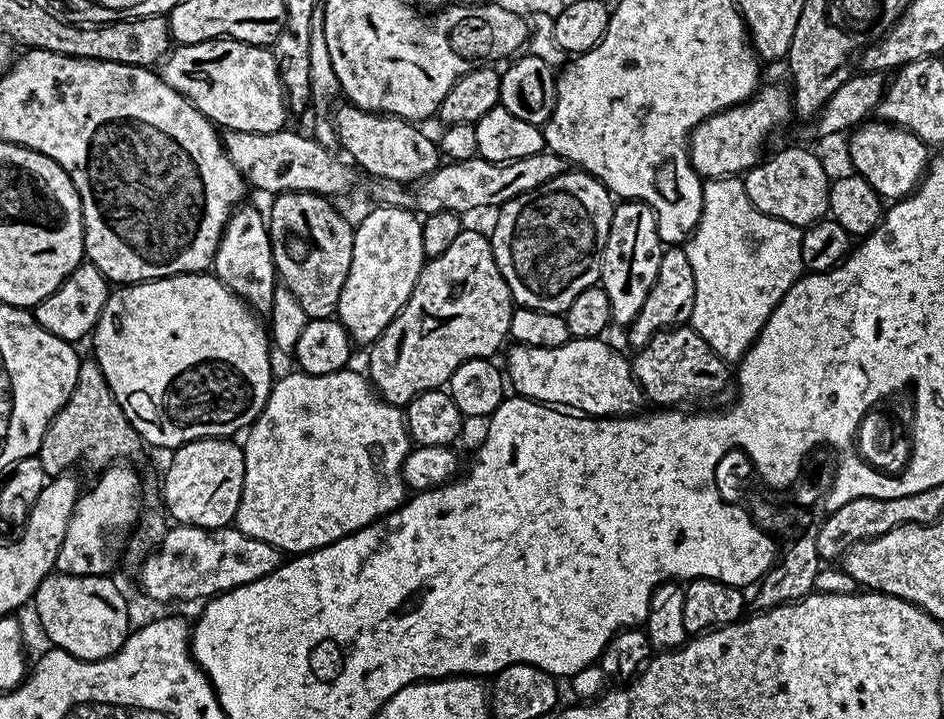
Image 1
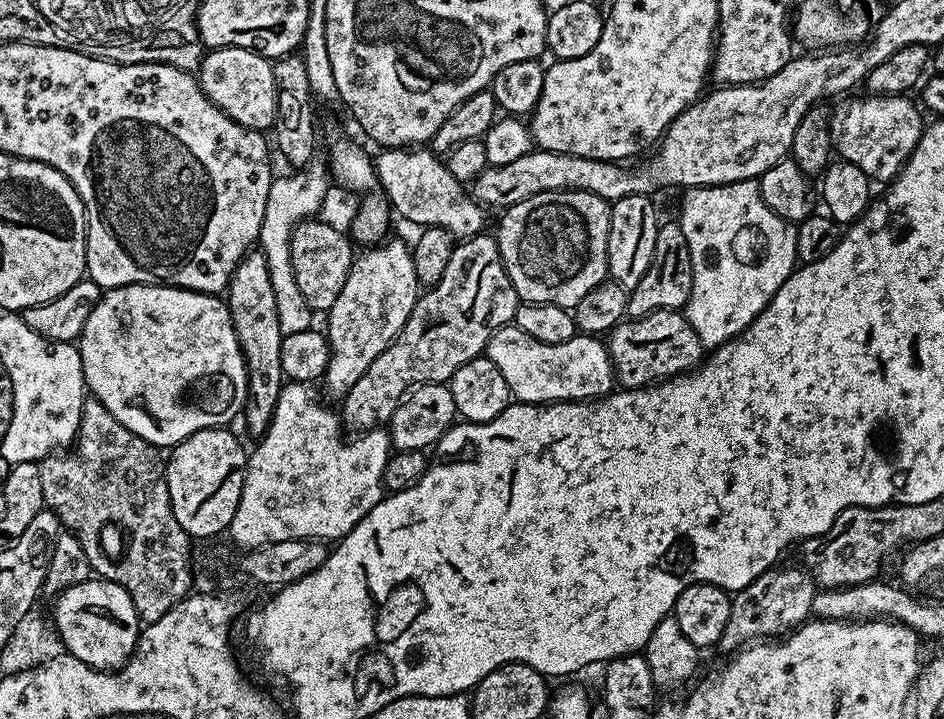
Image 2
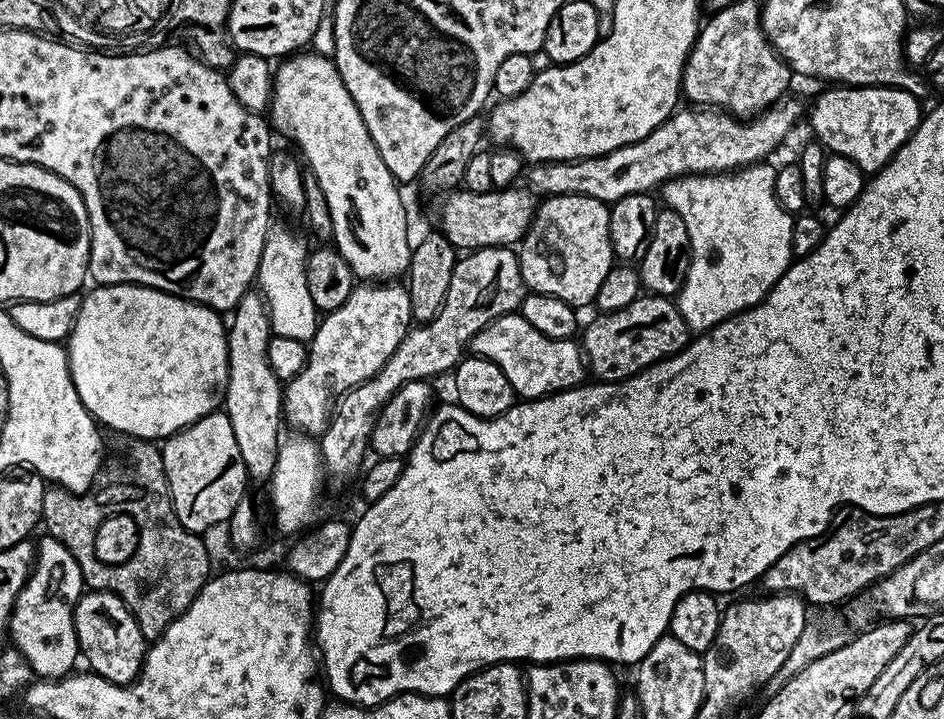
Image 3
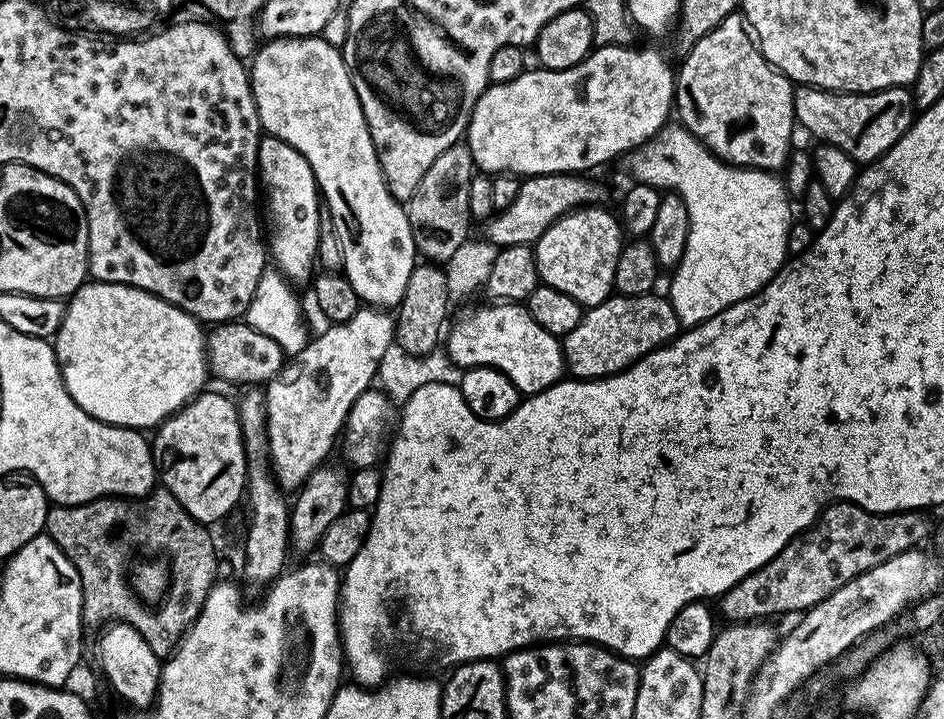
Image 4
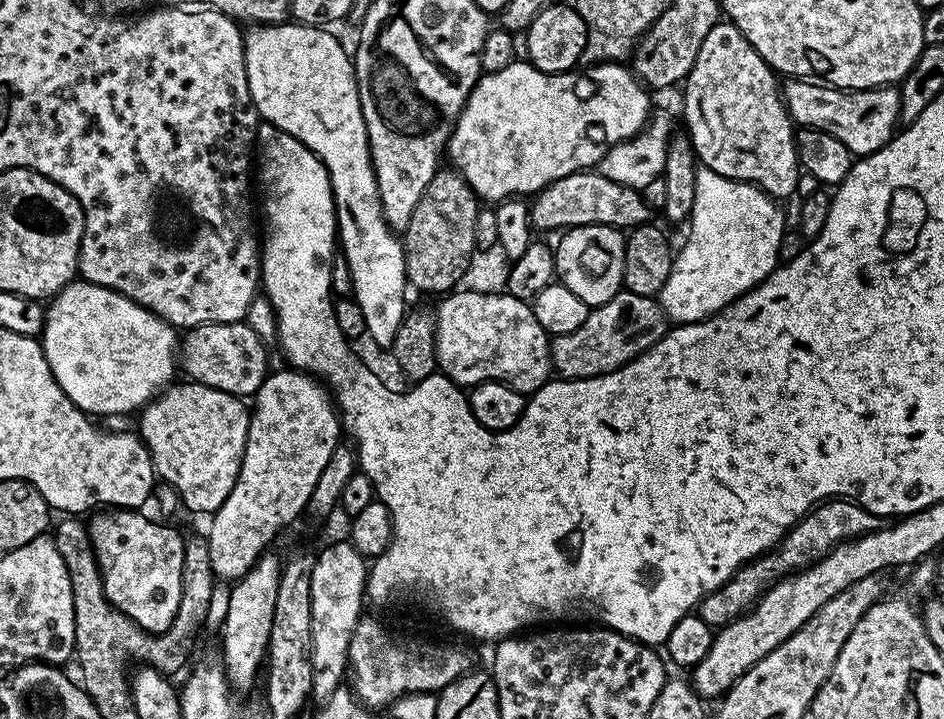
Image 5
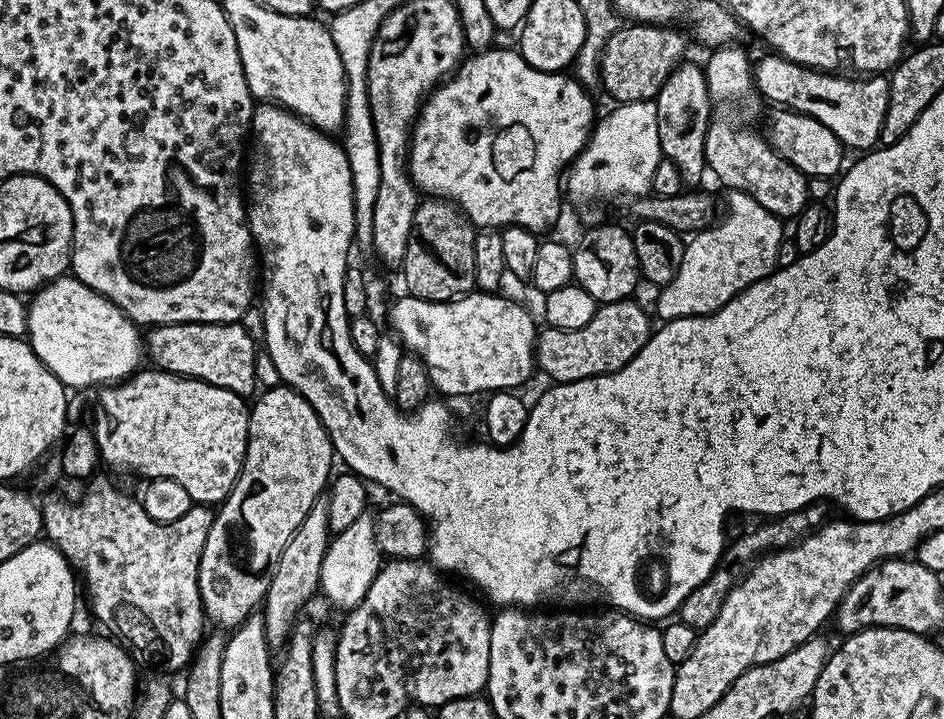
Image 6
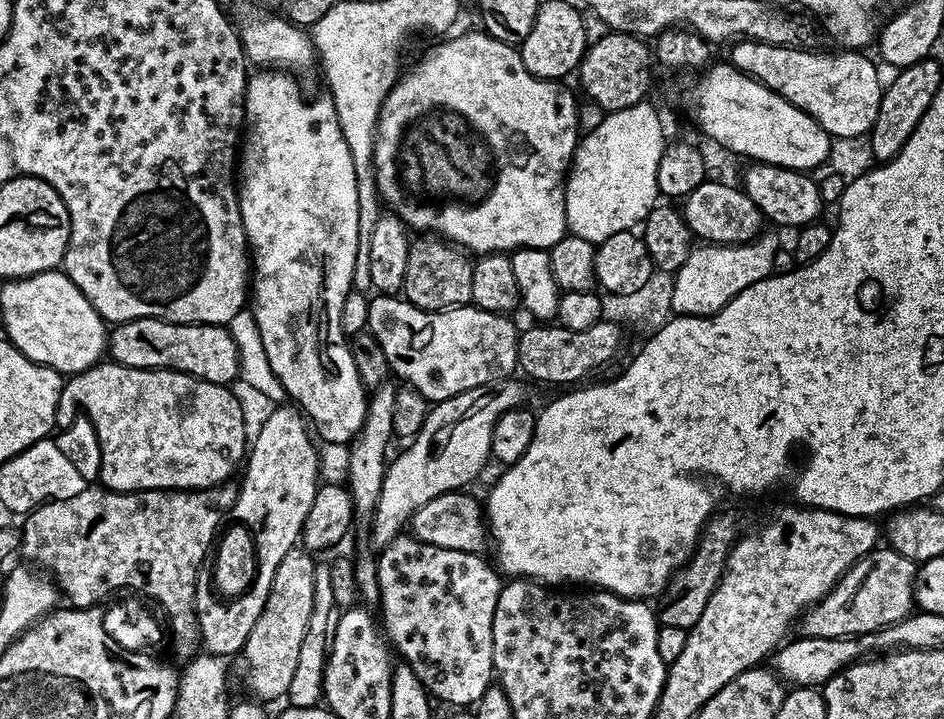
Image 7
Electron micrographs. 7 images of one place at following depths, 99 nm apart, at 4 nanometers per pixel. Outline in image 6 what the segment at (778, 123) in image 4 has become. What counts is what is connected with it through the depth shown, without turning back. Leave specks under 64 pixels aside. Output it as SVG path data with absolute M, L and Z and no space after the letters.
M725 46L723 48L717 48L711 53L712 56L708 60L708 64L703 65L704 77L708 83L708 94L712 99L712 119L709 122L708 133L706 134L706 162L708 163L708 172L711 175L716 175L722 183L725 184L725 189L735 190L737 192L745 192L750 194L750 198L754 198L754 202L758 202L758 206L766 206L766 210L770 210L770 214L781 218L795 218L799 216L801 210L810 203L808 199L808 177L804 176L802 173L797 170L790 162L786 162L786 158L782 158L776 153L772 148L772 145L767 143L763 135L760 136L752 128L747 128L747 124L752 124L756 120L756 116L760 110L760 104L762 105L762 97L759 92L756 90L756 81L754 79L754 64L750 59L748 61L748 56L746 53L740 49L740 46Z

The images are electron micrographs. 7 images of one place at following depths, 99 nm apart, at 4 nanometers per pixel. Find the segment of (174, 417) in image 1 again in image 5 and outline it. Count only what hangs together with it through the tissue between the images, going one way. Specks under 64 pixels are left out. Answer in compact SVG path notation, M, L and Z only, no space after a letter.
M77 278L71 284L67 284L64 289L51 297L50 303L47 305L44 314L44 331L42 333L42 343L44 345L44 353L46 354L46 362L50 366L50 370L54 374L54 378L58 382L58 386L62 386L62 390L81 408L85 414L93 414L97 412L100 416L120 416L123 412L135 413L137 410L143 409L149 400L153 399L165 386L173 383L172 375L178 372L178 332L171 324L165 322L160 316L155 316L149 308L144 308L130 297L124 296L120 292L115 292L109 288L103 288L97 284L89 284L83 278Z

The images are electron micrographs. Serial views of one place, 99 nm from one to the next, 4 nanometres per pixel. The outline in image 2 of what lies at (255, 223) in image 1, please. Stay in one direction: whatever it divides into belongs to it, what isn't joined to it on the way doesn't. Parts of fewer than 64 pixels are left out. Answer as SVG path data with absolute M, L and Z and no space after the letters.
M252 250L240 259L226 289L226 303L248 371L248 400L244 403L242 421L253 432L253 437L259 438L268 429L278 394L286 383L282 370L282 342L285 336L282 326L278 326L278 302L274 299L270 266L266 266L263 252Z

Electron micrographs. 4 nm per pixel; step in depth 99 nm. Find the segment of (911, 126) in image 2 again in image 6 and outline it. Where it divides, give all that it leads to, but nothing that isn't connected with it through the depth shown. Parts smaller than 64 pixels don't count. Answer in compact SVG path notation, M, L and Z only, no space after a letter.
M768 54L770 56L764 56L759 61L758 59L754 64L754 79L756 81L756 90L760 93L761 97L765 101L768 100L772 104L772 106L779 106L781 109L790 111L790 112L801 112L802 114L806 114L810 118L818 118L818 122L822 122L822 126L826 126L830 130L834 130L834 134L836 137L844 143L845 149L852 150L852 148L860 148L859 150L868 150L873 147L879 141L880 131L882 130L882 122L886 118L886 106L888 105L888 82L887 79L883 75L880 74L872 74L867 78L858 78L862 80L847 80L844 77L844 74L833 74L831 71L820 71L817 68L808 68L806 65L800 65L798 62L787 60L782 55L777 54Z

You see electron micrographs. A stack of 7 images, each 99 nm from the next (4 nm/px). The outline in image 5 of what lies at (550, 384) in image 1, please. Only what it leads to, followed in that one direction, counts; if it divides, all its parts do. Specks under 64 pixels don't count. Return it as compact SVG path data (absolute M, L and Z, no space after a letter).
M463 290L453 291L451 294L445 295L444 300L437 308L434 308L436 321L436 362L439 371L445 376L449 376L454 383L461 386L475 386L484 384L487 380L501 380L503 384L509 384L514 390L531 394L537 392L542 385L548 383L552 367L552 349L550 347L550 337L548 333L542 330L542 326L538 326L538 318L534 318L534 310L531 303L527 300L519 300L513 296L509 296L507 291L498 293L476 293Z

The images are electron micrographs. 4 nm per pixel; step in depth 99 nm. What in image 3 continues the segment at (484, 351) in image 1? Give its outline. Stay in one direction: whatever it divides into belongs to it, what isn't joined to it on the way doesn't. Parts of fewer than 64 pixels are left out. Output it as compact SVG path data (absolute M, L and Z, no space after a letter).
M511 247L503 248L478 248L461 255L456 261L453 270L453 277L450 280L450 288L446 292L445 301L441 309L432 321L427 324L417 323L409 327L408 332L402 338L398 350L390 354L390 358L374 376L366 382L362 382L356 388L351 388L339 397L338 403L332 413L332 421L326 426L326 430L318 437L320 449L320 462L326 477L327 487L340 492L344 484L348 484L361 475L365 467L364 455L369 455L372 442L372 431L374 422L386 406L388 399L403 386L406 382L415 380L431 381L433 377L443 372L451 372L460 363L465 355L466 349L471 345L474 334L482 330L490 322L494 322L499 316L505 316L507 312L516 312L526 295L522 270L520 269L520 257Z

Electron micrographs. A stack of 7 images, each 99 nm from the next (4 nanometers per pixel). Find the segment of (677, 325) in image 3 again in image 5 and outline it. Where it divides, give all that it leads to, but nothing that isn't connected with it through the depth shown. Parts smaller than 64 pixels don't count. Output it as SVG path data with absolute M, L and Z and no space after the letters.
M622 290L610 302L595 305L578 330L551 337L552 367L555 375L565 380L585 380L613 372L658 343L669 328L659 299Z

